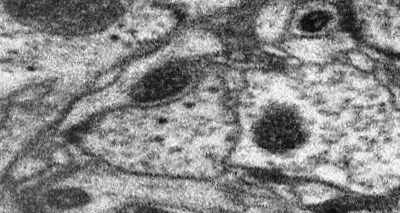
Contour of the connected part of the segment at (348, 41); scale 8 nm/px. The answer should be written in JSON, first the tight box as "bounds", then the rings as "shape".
{"bounds":[277,29,361,65],"shape":[[[339,29],[329,36],[322,37],[300,37],[289,33],[285,41],[281,41],[277,46],[303,62],[326,65],[334,63],[340,53],[360,49],[361,40],[352,31]]]}

